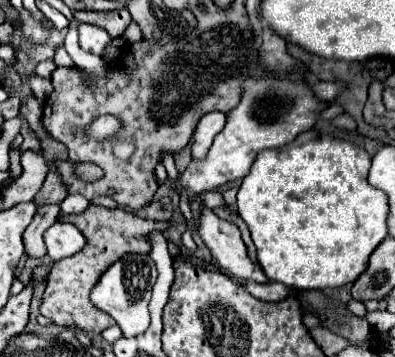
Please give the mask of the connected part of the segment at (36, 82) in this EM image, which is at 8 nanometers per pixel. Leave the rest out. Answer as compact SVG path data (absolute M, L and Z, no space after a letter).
M32 73L30 75L29 86L32 89L34 95L41 101L46 101L46 99L53 92L51 80L44 79L38 76L36 73Z

